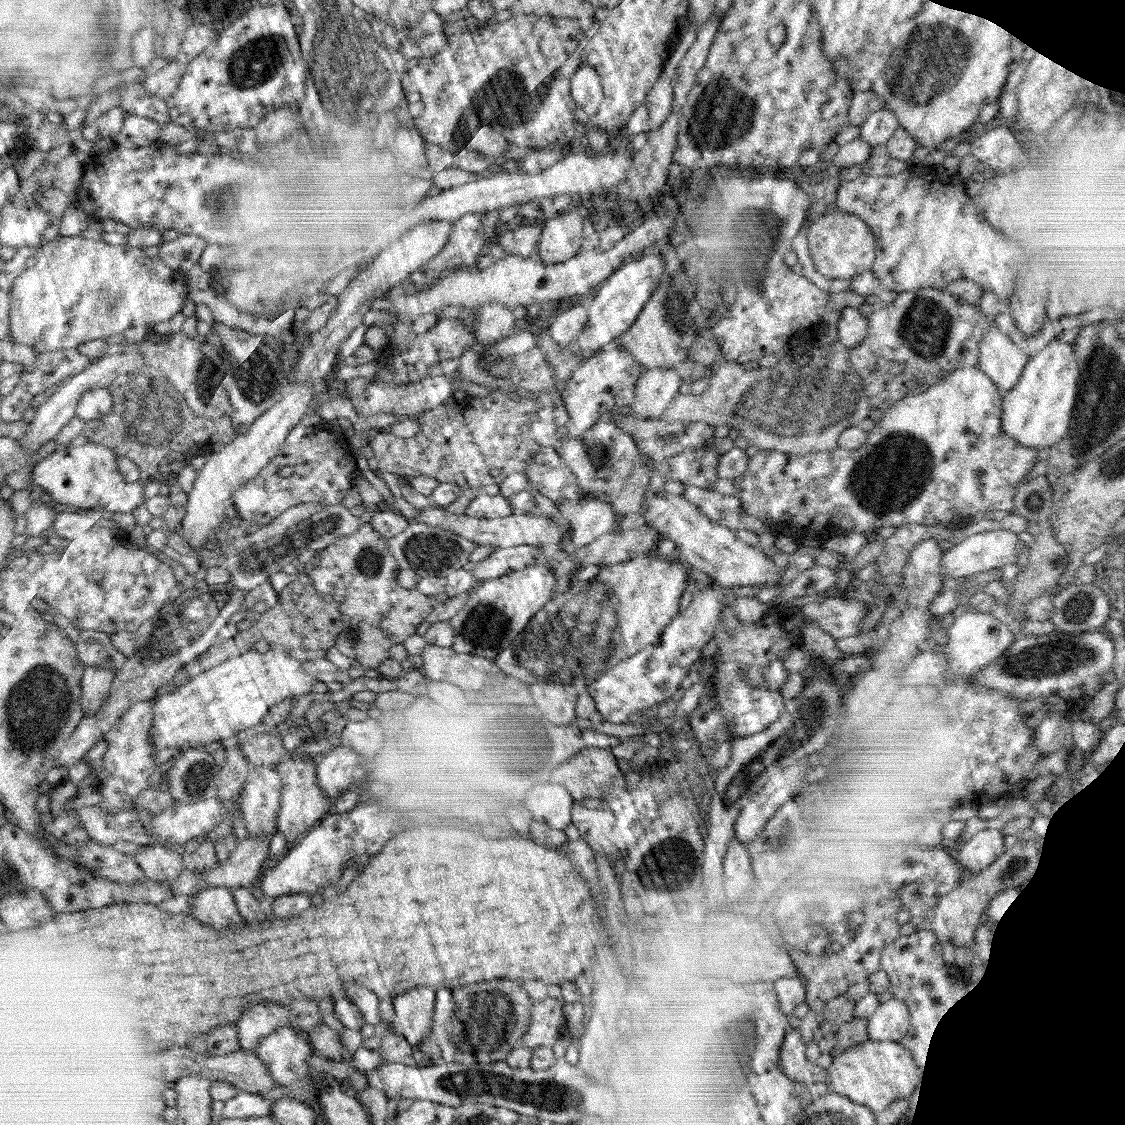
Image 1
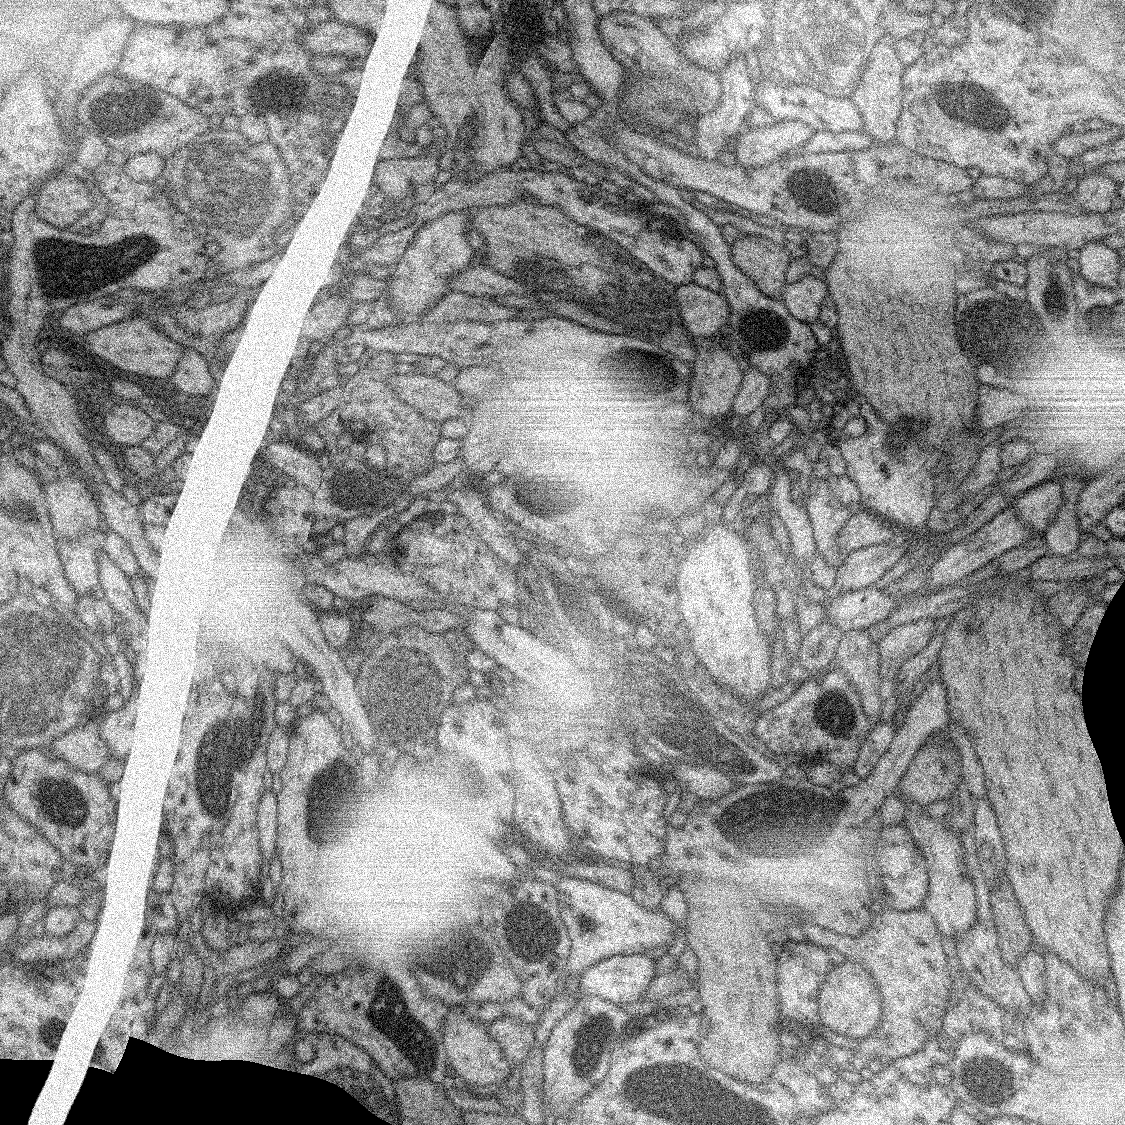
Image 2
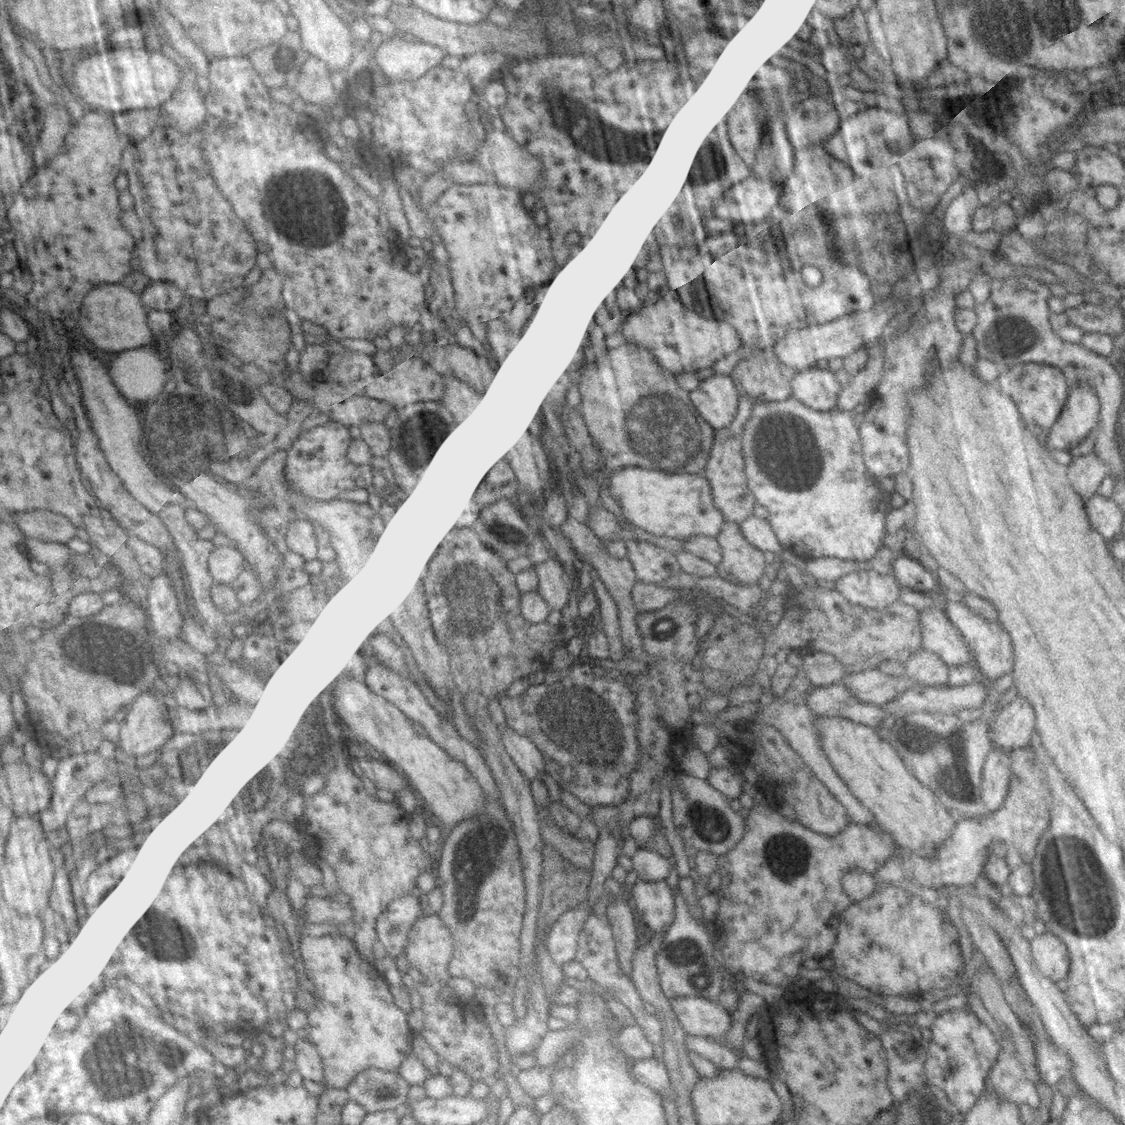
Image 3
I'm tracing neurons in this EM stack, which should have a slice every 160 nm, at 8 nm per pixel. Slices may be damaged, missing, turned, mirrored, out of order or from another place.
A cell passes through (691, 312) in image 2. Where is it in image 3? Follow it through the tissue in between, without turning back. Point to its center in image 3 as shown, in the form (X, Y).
(716, 398)

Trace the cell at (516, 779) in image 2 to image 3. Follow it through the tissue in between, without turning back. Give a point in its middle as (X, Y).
(654, 900)

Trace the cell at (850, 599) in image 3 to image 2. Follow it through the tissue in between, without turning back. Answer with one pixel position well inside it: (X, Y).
(829, 520)

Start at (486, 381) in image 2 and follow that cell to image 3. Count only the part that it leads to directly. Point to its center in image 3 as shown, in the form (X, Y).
(554, 587)

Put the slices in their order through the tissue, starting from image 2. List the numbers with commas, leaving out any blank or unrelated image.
2, 1, 3

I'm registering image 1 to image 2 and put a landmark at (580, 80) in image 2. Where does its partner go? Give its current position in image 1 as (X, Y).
(825, 663)

